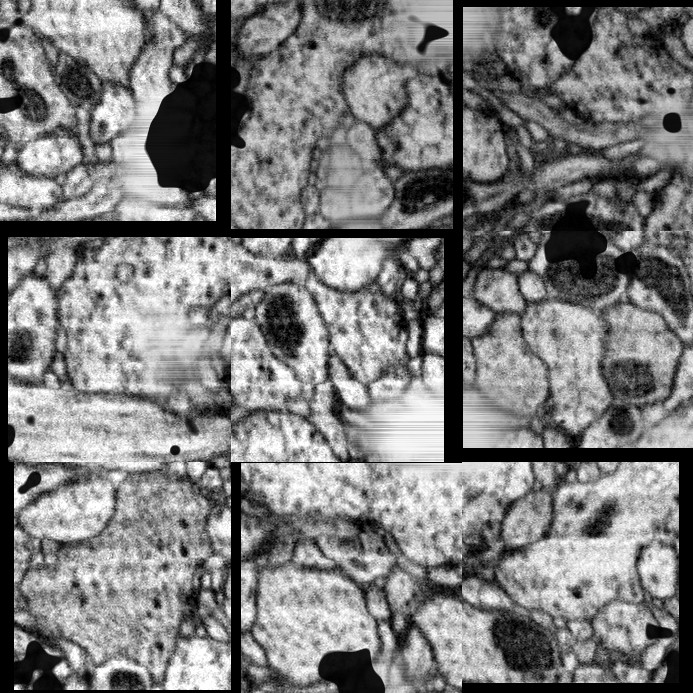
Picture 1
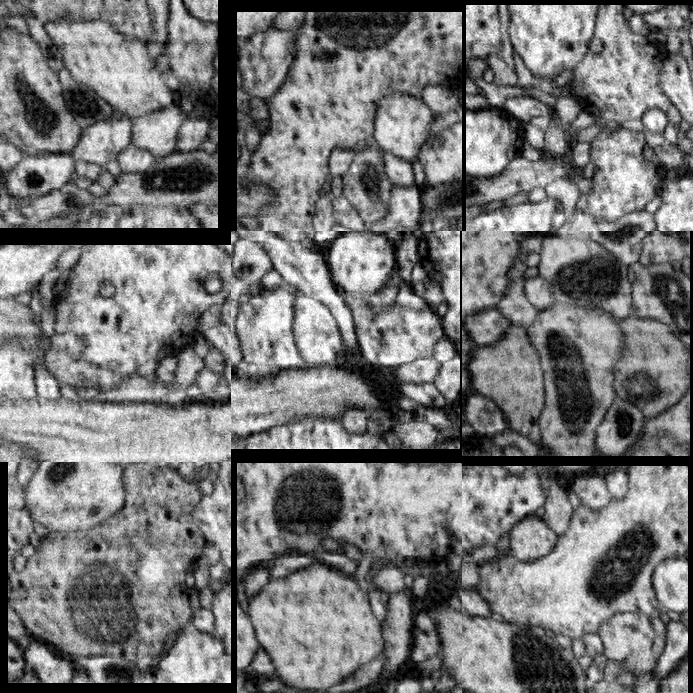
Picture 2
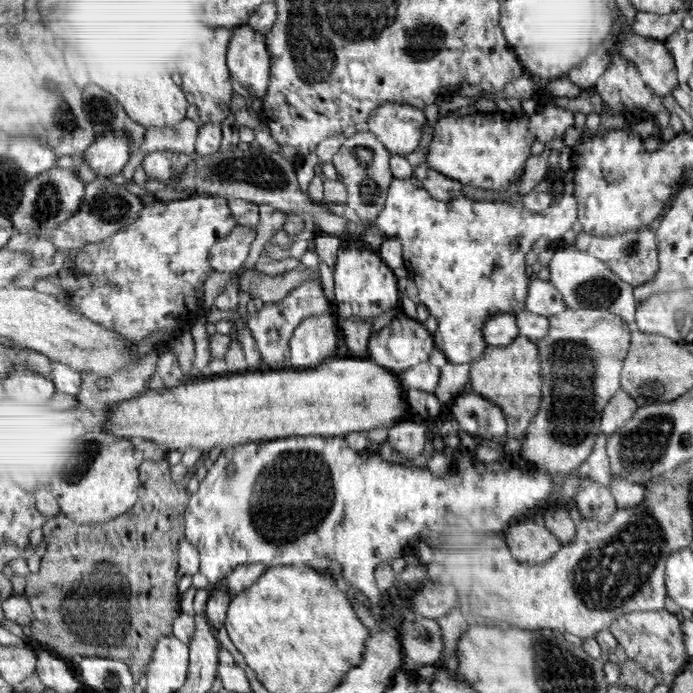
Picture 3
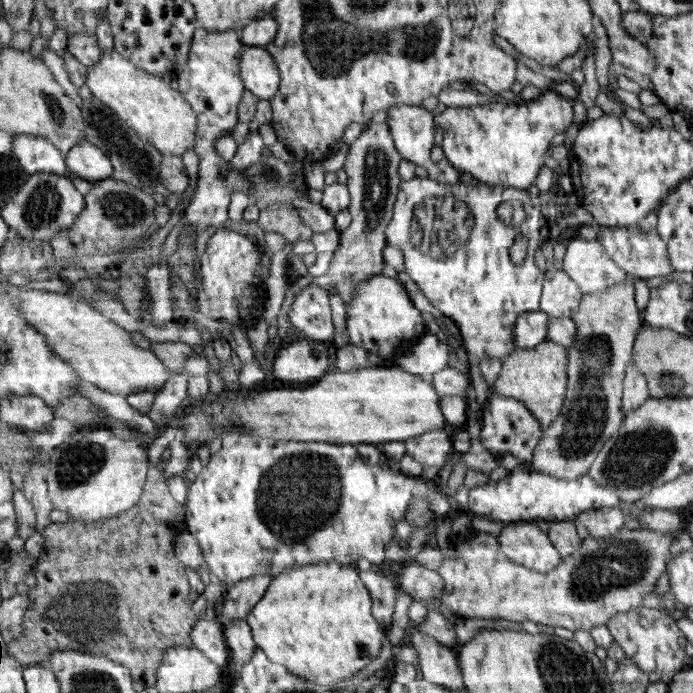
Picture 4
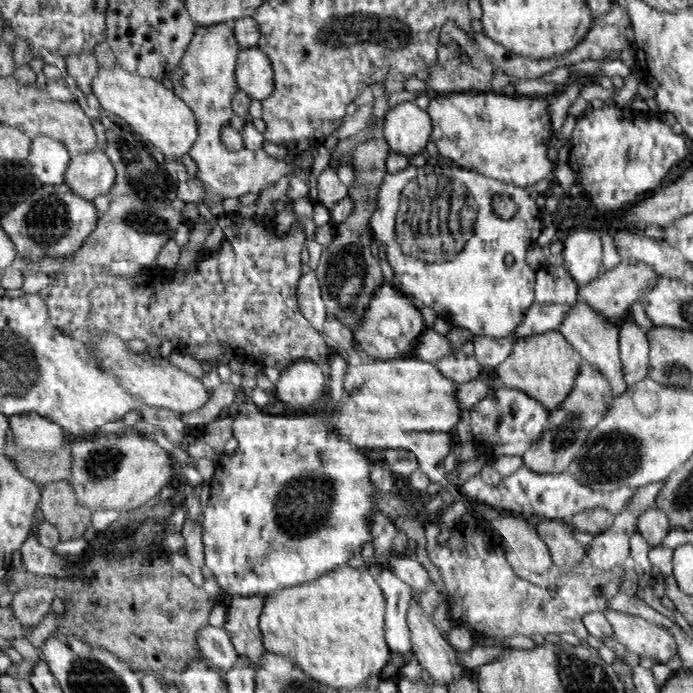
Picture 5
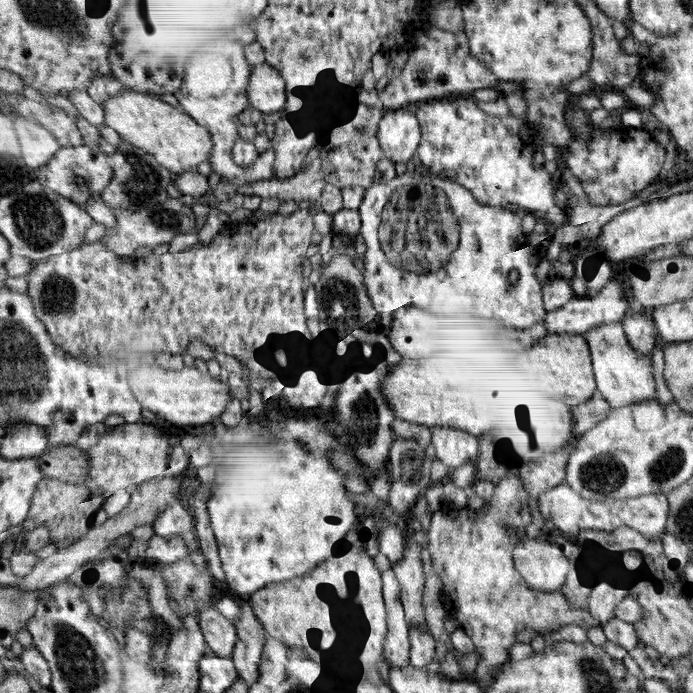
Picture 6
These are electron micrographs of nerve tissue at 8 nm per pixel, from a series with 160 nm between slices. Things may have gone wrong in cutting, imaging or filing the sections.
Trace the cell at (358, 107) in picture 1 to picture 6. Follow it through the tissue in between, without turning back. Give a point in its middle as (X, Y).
(400, 136)

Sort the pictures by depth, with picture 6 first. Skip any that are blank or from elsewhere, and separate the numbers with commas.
6, 5, 4, 3, 2, 1

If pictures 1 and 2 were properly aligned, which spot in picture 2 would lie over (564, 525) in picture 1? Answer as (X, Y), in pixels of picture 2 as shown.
(573, 538)

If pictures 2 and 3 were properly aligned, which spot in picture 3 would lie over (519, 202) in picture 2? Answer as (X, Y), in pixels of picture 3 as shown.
(510, 203)

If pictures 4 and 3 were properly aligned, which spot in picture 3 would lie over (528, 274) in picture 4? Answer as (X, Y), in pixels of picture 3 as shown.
(519, 278)

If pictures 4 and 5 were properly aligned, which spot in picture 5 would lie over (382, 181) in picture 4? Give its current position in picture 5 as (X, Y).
(375, 173)

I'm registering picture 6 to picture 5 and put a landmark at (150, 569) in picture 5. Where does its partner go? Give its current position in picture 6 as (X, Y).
(149, 557)

